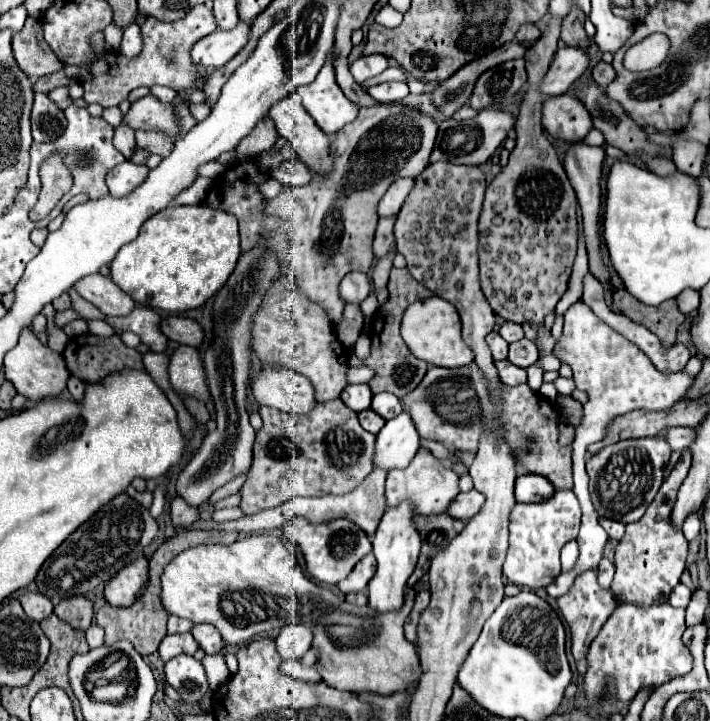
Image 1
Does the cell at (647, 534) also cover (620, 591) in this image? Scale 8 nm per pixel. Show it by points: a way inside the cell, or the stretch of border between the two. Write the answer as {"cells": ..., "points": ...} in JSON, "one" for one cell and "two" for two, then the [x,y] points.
{"cells":"one","points":[[652,561],[645,574]]}

